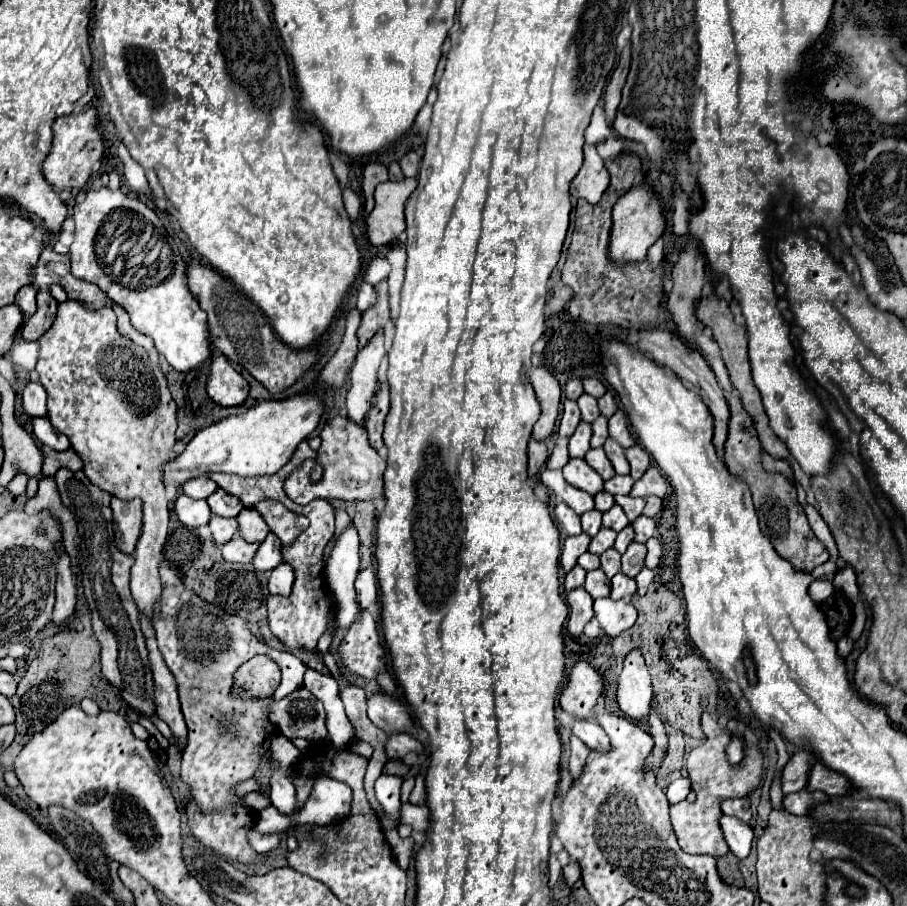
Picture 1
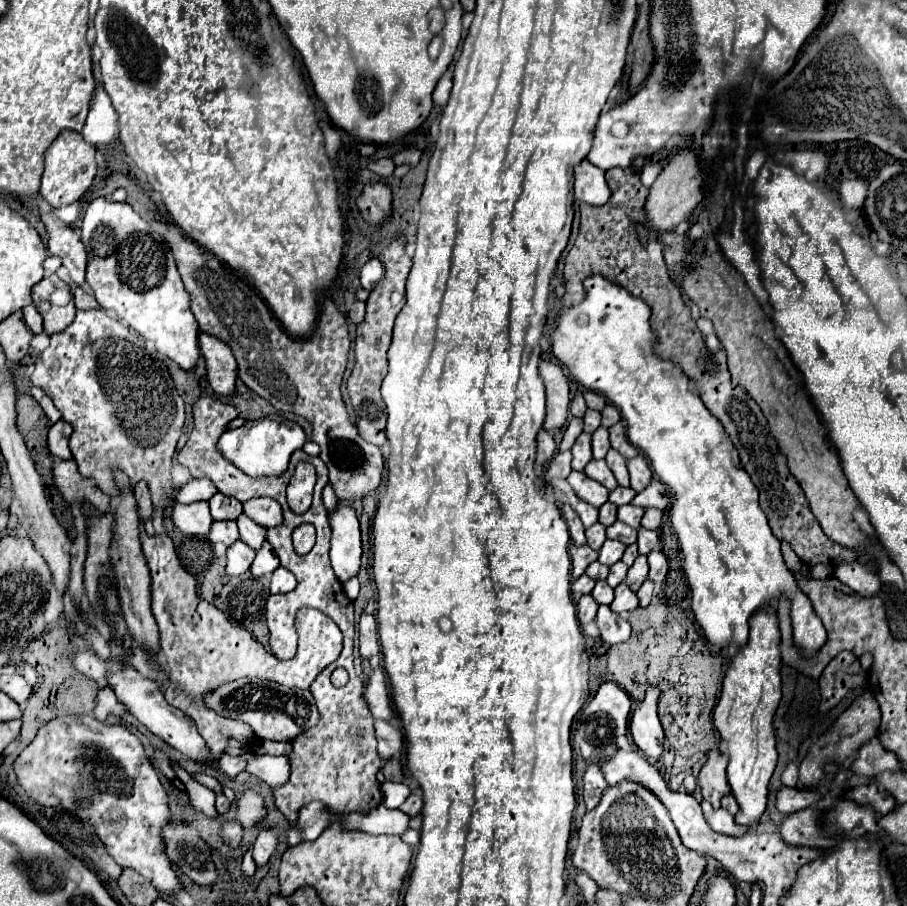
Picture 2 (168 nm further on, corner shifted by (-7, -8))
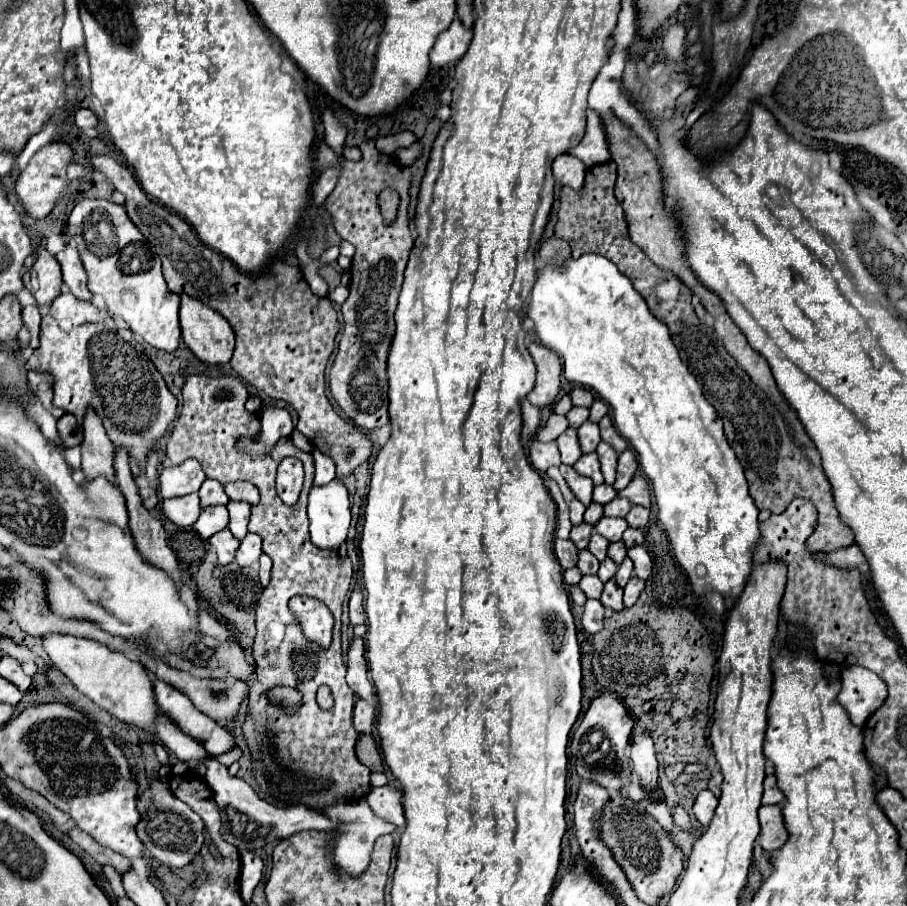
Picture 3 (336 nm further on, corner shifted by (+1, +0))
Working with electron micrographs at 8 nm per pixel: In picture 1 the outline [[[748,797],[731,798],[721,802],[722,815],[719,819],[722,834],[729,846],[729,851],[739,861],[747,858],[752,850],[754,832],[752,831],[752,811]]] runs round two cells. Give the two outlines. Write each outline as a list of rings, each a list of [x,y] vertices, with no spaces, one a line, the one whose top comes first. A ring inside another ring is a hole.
[[[748,797],[731,798],[721,802],[722,814],[739,818],[743,822],[751,824],[752,811]]]
[[[721,815],[719,819],[722,834],[725,837],[725,842],[729,846],[729,851],[734,854],[739,861],[747,858],[752,850],[752,841],[754,840],[754,832],[752,831],[751,824],[734,818],[732,816]]]

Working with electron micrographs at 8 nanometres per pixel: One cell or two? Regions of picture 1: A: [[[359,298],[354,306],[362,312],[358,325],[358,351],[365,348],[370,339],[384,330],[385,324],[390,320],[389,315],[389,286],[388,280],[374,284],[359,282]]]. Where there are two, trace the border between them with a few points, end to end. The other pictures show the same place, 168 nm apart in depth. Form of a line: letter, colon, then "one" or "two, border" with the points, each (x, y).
A: two, border (373, 285), (375, 300), (362, 313)

